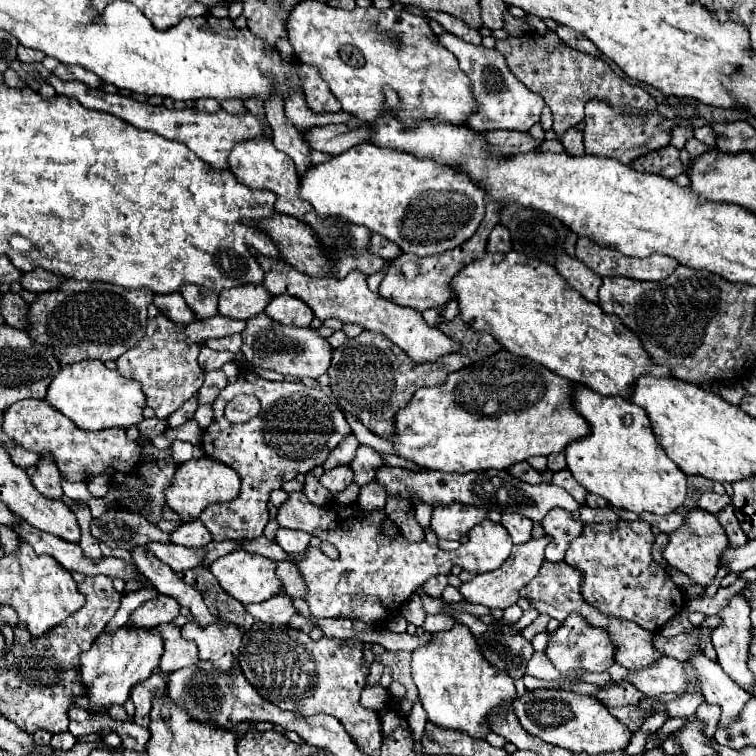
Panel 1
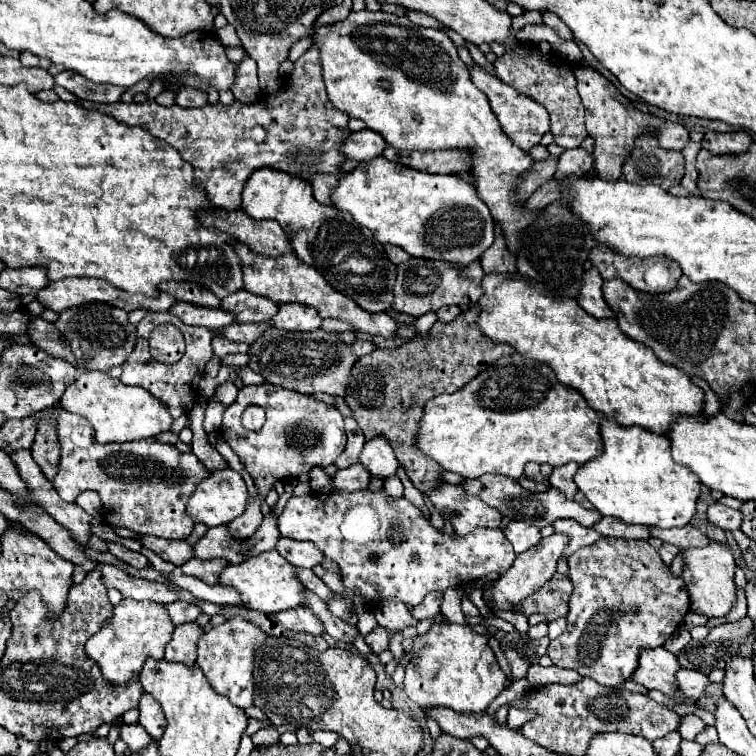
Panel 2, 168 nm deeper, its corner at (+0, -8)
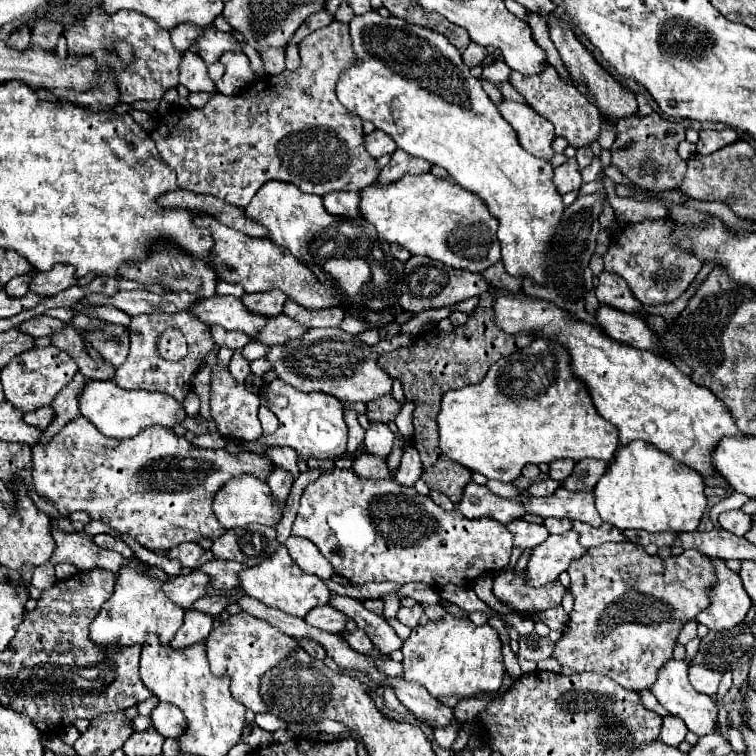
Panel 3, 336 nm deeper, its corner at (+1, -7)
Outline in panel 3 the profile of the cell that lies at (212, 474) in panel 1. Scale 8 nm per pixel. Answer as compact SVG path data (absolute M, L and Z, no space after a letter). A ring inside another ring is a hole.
M242 474L238 478L232 478L226 482L212 500L212 512L216 514L218 522L228 530L228 528L238 528L238 526L248 526L252 522L264 524L264 526L276 526L282 518L282 508L272 504L270 488L266 482L260 482L258 478L252 478L252 474Z

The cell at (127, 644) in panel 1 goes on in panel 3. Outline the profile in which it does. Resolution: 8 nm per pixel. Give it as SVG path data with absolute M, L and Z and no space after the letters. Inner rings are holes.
M132 558L126 568L120 568L114 594L102 604L100 614L90 624L90 640L96 646L142 646L146 642L146 634L150 632L158 634L162 644L168 644L178 632L178 626L182 626L184 610L170 602L160 588L162 582L146 576L140 566L142 562Z

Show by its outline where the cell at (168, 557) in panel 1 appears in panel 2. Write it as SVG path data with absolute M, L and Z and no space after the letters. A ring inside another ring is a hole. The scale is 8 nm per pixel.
M189 559L185 565L181 565L183 573L187 575L195 575L201 581L205 581L207 585L217 585L219 583L219 575L221 571L227 567L229 563L225 559L211 559L211 561L203 561L203 559Z

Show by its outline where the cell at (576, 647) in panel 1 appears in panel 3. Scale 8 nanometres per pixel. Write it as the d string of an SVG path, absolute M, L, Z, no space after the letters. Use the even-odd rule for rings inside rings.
M606 542L594 546L568 566L568 574L572 580L570 592L574 596L574 610L562 638L554 644L552 656L562 668L598 672L634 692L654 684L658 668L672 658L672 648L682 626L708 606L708 588L714 584L710 558L698 550L684 550L680 556L660 558L650 556L642 546L632 542Z

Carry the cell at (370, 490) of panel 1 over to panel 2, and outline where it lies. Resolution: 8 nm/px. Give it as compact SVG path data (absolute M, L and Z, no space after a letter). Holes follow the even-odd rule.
M391 475L385 479L385 485L383 485L383 491L389 495L389 497L403 497L403 483L397 475Z

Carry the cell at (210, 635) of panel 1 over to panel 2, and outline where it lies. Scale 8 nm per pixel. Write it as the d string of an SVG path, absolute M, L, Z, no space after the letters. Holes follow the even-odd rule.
M231 617L223 625L211 627L201 639L199 639L199 653L197 653L197 665L203 669L207 681L211 687L219 693L231 699L233 705L247 709L253 705L253 663L255 663L255 651L267 641L267 633L261 631L257 625L245 621L243 617Z

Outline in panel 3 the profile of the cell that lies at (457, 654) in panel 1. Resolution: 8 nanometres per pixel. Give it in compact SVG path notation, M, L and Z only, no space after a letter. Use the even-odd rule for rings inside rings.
M446 614L442 620L428 622L412 630L402 646L404 676L408 682L422 684L434 698L454 696L458 700L496 692L502 684L502 642L488 624L476 626L468 618Z

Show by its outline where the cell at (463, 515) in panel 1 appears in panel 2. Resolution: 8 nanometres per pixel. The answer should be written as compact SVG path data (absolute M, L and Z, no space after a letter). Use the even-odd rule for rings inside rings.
M441 485L439 489L425 493L435 509L451 521L455 533L467 535L475 527L499 527L503 515L483 503L477 495L467 495L461 485Z

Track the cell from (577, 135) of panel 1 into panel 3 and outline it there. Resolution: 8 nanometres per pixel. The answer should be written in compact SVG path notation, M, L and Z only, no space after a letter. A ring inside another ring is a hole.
M568 158L568 162L564 162L562 166L554 168L554 184L558 188L560 194L578 190L582 186L582 178L580 178L580 168L576 158Z

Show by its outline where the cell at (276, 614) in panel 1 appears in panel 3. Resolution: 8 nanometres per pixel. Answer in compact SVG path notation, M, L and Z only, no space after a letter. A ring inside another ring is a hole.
M316 606L314 610L310 610L310 614L306 614L304 618L310 626L314 628L320 628L324 632L342 632L344 630L344 624L346 624L346 616L338 610L334 610L332 606Z

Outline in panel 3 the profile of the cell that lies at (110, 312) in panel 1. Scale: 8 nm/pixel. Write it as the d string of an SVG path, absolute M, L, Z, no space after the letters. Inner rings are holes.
M108 322L100 330L86 330L84 342L116 368L124 364L128 356L128 330L120 324Z

